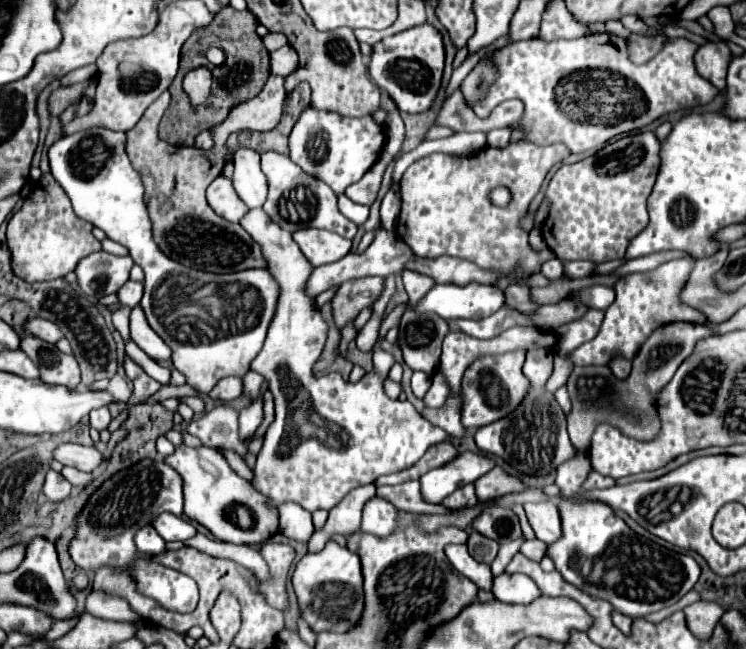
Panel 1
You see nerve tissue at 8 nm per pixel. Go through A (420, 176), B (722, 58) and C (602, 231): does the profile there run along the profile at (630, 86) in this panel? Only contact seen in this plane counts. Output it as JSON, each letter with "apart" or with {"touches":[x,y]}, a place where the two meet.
{"A":{"touches":[549,144]},"B":{"touches":[700,74]},"C":{"touches":[627,133]}}

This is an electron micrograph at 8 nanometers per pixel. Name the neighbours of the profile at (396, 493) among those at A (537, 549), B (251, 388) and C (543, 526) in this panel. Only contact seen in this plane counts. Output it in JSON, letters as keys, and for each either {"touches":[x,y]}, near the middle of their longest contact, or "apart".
{"A":"apart","B":"apart","C":"apart"}

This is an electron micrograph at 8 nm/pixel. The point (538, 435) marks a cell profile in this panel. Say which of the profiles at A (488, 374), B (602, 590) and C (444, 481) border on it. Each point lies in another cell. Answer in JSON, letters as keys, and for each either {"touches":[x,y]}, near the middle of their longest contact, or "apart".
{"A":{"touches":[520,404]},"B":{"touches":[567,460]},"C":{"touches":[485,454]}}

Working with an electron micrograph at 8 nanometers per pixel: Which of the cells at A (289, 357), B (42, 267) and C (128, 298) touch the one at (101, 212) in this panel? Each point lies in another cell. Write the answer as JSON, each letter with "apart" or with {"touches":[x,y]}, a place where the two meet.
{"A":{"touches":[273,315]},"B":{"touches":[70,201]},"C":{"touches":[142,293]}}

